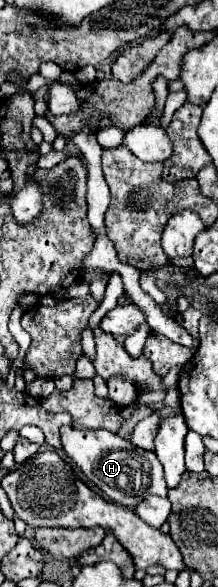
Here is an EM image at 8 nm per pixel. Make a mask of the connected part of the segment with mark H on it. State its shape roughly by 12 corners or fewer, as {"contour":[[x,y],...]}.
{"contour":[[62,427],[64,451],[110,501],[166,497],[162,465],[110,431]]}

